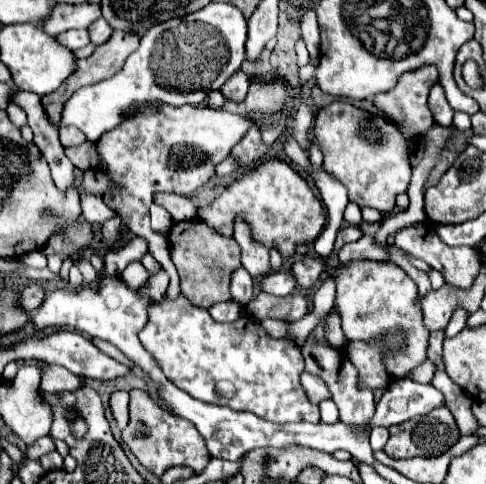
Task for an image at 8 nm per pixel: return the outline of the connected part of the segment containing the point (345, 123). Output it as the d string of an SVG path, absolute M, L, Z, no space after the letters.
M333 101L317 111L315 135L323 149L323 167L333 173L349 191L349 201L359 207L373 207L387 215L395 209L395 197L405 193L411 179L411 165L405 139L397 127L381 117L367 119L367 113L347 101Z

